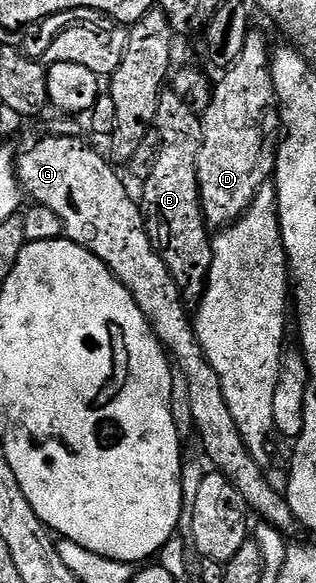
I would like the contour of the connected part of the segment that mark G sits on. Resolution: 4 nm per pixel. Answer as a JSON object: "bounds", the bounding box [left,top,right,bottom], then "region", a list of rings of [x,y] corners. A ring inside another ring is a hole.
{"bounds":[16,133,299,535],"region":[[[52,133],[46,137],[31,143],[25,151],[21,150],[16,155],[17,178],[21,182],[21,189],[30,199],[33,197],[32,201],[36,205],[51,208],[63,220],[64,237],[87,248],[95,257],[103,260],[103,264],[108,266],[109,271],[128,288],[135,304],[139,304],[139,308],[148,318],[161,345],[171,353],[176,367],[187,376],[187,384],[191,387],[191,416],[197,427],[199,438],[201,434],[201,444],[205,448],[204,457],[210,463],[213,461],[212,465],[237,486],[239,492],[243,494],[249,506],[256,513],[258,510],[261,516],[272,523],[282,534],[292,535],[292,530],[298,529],[299,523],[289,507],[289,499],[282,491],[280,494],[265,479],[265,474],[261,471],[262,467],[253,459],[253,453],[247,448],[239,432],[239,424],[235,416],[231,416],[231,408],[227,408],[227,396],[223,396],[223,384],[219,380],[219,372],[211,368],[211,360],[207,360],[203,352],[203,344],[199,344],[199,336],[194,319],[191,317],[190,307],[181,294],[179,284],[175,284],[167,264],[161,259],[161,253],[151,244],[145,227],[145,215],[142,214],[134,195],[133,198],[129,195],[128,188],[121,183],[121,178],[113,171],[112,164],[103,155],[96,154],[84,142],[84,137],[69,137]]]}

